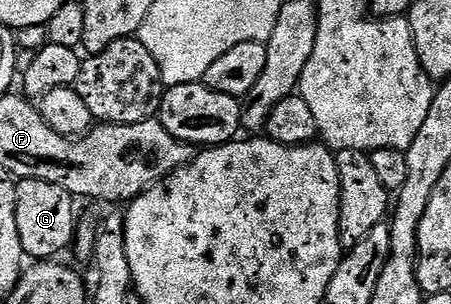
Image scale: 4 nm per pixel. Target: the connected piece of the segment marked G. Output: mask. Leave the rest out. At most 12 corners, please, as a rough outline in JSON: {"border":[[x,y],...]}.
{"border":[[23,179],[17,228],[26,256],[49,261],[75,238],[74,196]]}

